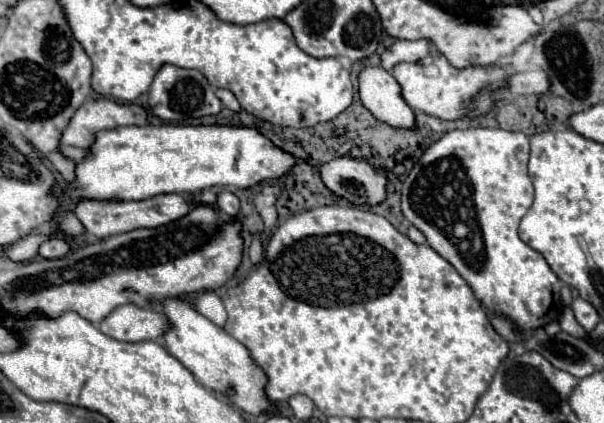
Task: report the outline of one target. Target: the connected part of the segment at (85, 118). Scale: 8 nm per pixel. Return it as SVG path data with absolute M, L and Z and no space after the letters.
M109 98L87 100L71 118L63 132L61 144L89 148L97 130L113 130L117 126L145 126L147 112L139 104L121 104Z

